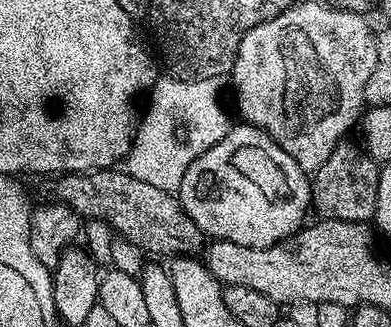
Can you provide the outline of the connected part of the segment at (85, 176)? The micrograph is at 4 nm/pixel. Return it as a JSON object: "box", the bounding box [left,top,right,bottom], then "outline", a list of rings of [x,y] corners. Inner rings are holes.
{"box":[55,169,202,256],"outline":[[[123,169],[65,172],[55,179],[57,203],[69,206],[81,219],[104,221],[119,237],[135,244],[145,255],[196,256],[201,253],[202,231],[182,208],[171,190],[154,188]]]}

